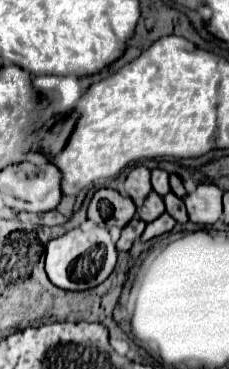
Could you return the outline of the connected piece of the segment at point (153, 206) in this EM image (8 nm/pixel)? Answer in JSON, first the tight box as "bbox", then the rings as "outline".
{"bbox":[138,192,164,222],"outline":[[[150,192],[148,198],[144,200],[144,204],[138,208],[138,216],[140,216],[144,222],[152,222],[152,220],[156,220],[160,214],[164,214],[164,200],[162,200],[156,192]]]}

